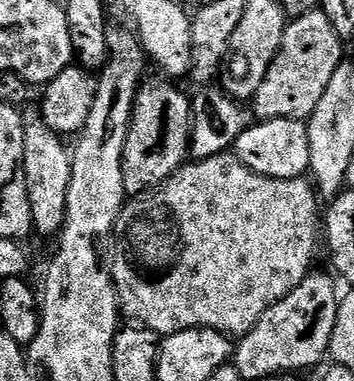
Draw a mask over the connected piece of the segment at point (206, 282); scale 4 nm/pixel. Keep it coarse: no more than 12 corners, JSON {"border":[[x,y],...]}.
{"border":[[231,153],[119,210],[122,314],[248,335],[312,270],[306,178]]}

